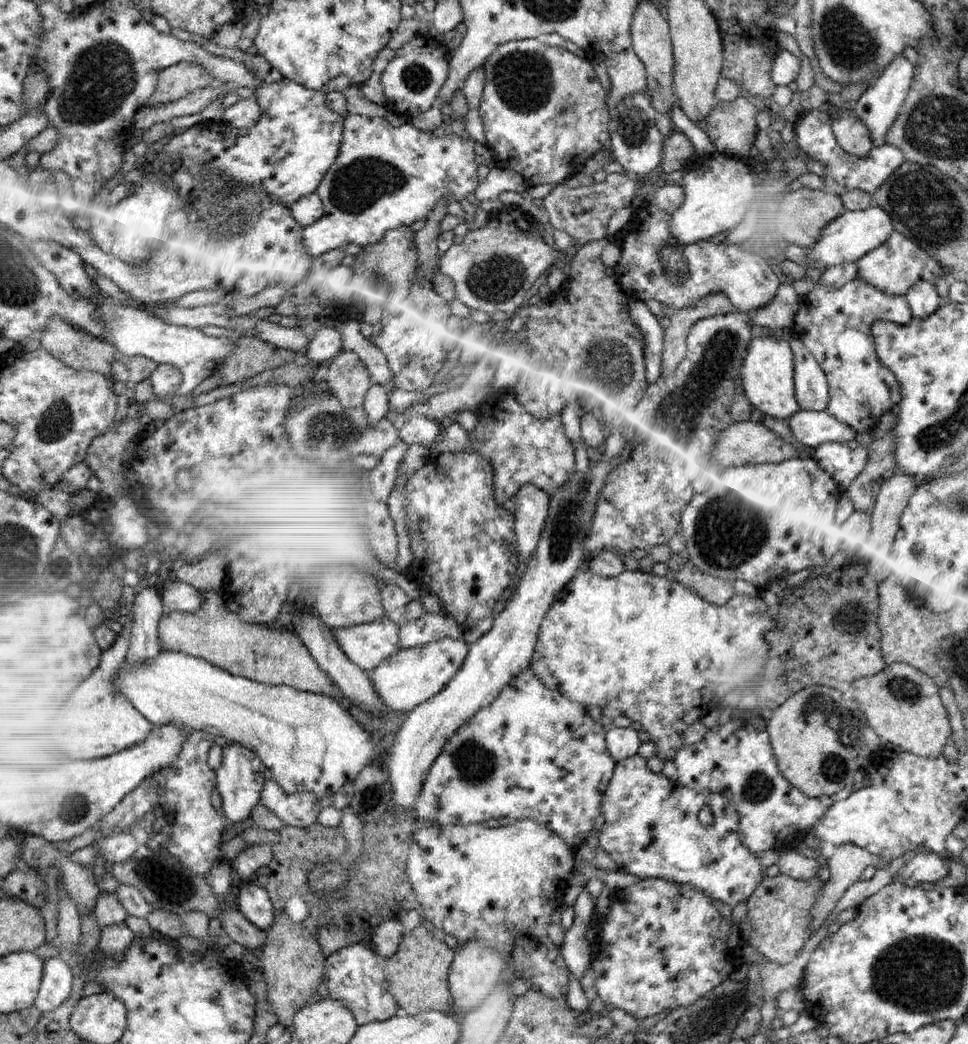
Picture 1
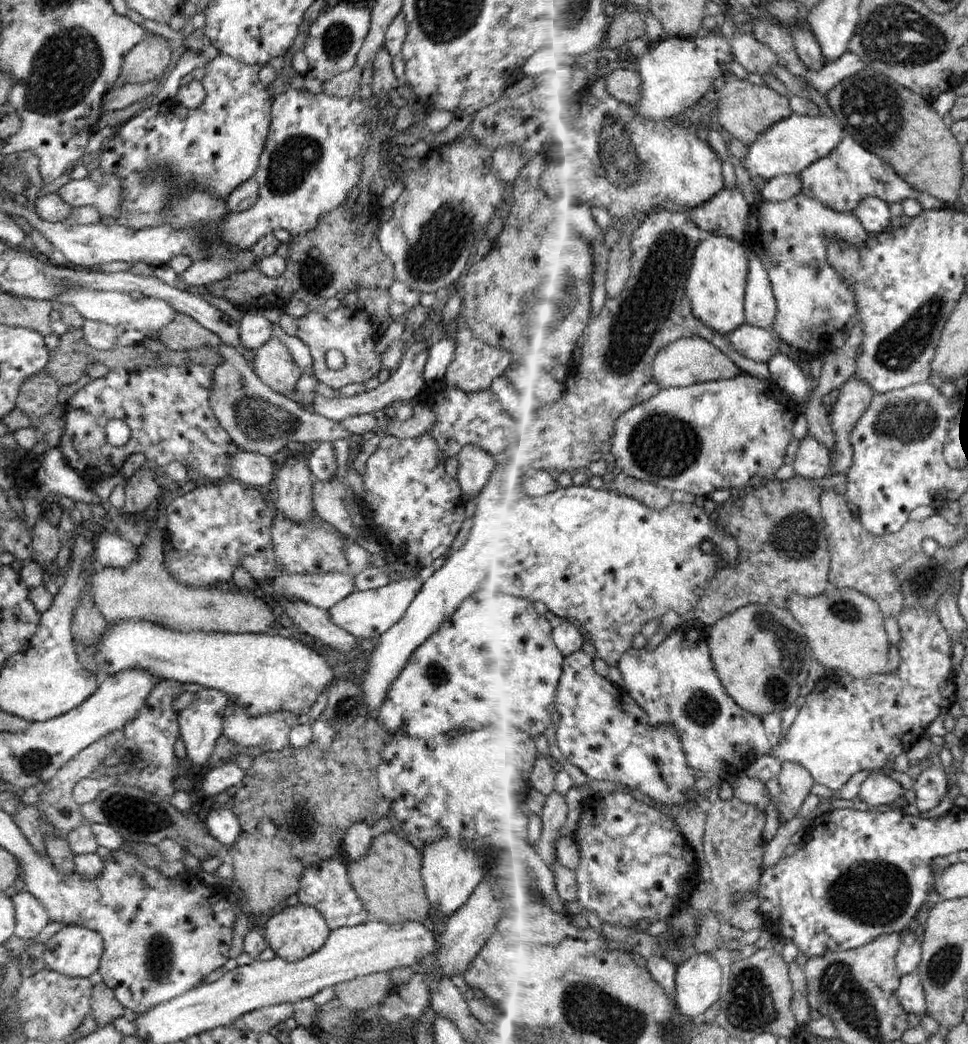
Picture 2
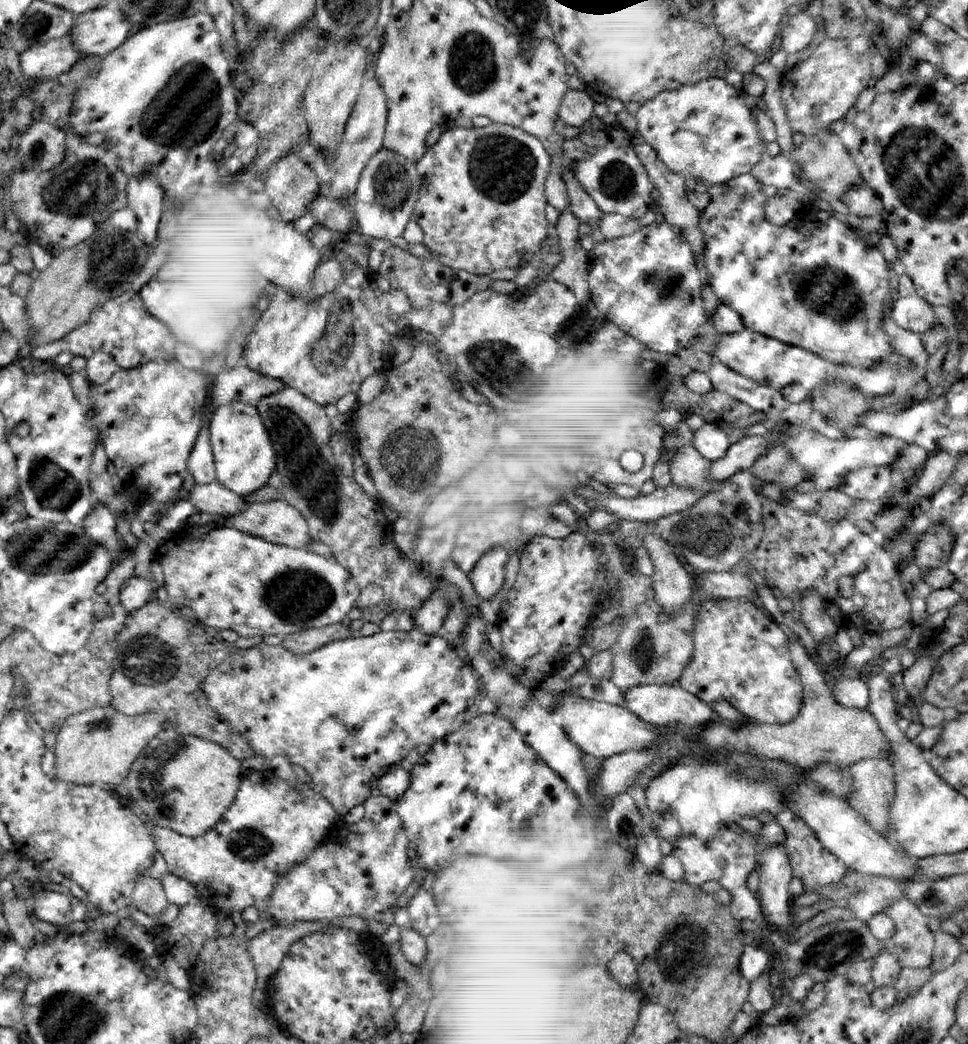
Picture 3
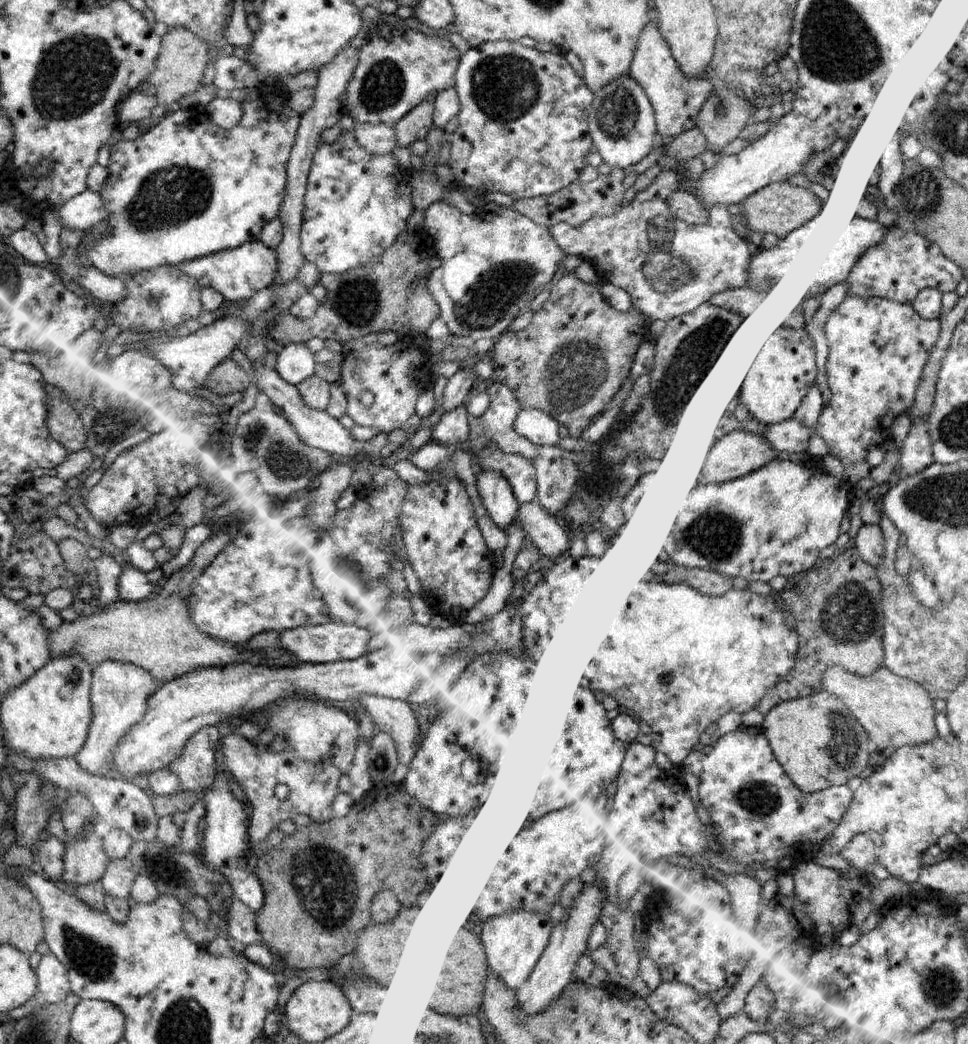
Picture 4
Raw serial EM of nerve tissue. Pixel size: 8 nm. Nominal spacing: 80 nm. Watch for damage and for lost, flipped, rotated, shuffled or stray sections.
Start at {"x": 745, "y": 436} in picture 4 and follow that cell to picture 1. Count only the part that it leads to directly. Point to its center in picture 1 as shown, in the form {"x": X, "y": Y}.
{"x": 750, "y": 443}

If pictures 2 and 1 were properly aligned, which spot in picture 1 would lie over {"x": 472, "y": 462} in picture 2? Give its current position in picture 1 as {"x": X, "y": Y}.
{"x": 532, "y": 501}

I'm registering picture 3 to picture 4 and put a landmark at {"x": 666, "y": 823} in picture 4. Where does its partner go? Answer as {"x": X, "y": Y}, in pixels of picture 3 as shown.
{"x": 350, "y": 879}

